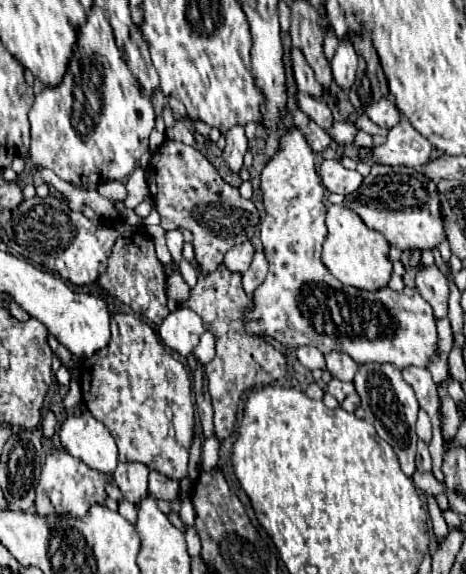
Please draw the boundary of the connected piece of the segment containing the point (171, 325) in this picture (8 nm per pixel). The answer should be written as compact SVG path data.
M181 307L165 317L165 321L159 327L161 341L183 355L187 359L188 367L193 372L197 361L193 358L193 349L199 345L199 337L205 333L205 325L197 313L193 313L189 307Z

